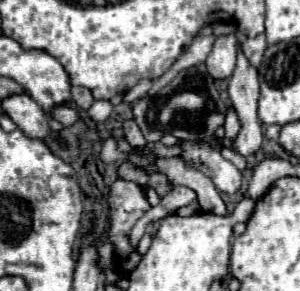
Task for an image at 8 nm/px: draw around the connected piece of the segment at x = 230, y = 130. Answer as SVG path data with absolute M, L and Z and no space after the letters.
M228 108L228 114L226 114L226 122L224 122L224 128L226 128L226 140L232 140L234 138L234 128L240 128L240 122L238 122L238 116L232 108Z

